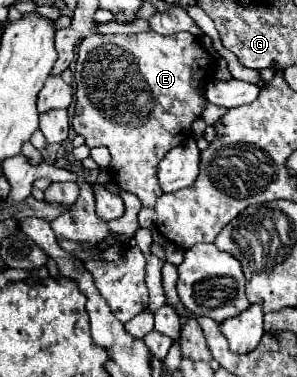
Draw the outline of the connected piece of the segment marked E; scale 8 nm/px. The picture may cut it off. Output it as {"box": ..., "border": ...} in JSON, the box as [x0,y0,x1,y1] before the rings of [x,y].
{"box":[73,31,215,207],"border":[[[155,31],[135,35],[87,35],[79,43],[73,73],[77,83],[73,129],[77,135],[85,137],[87,147],[103,145],[109,149],[109,173],[121,189],[135,193],[143,207],[153,207],[163,193],[157,181],[157,163],[169,149],[191,137],[193,121],[201,117],[205,105],[205,83],[213,79],[215,61],[199,43],[201,41],[191,33],[159,35]]]}

